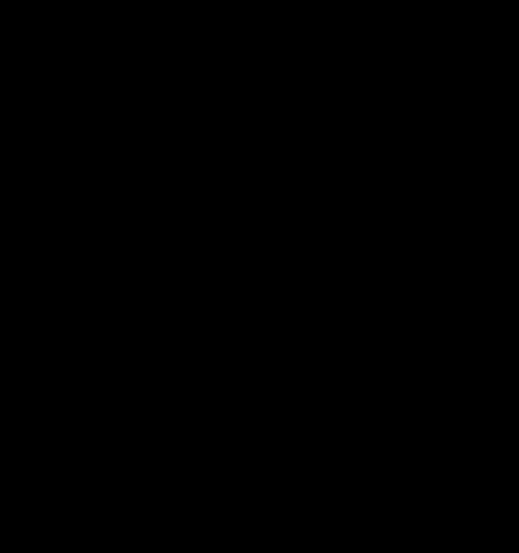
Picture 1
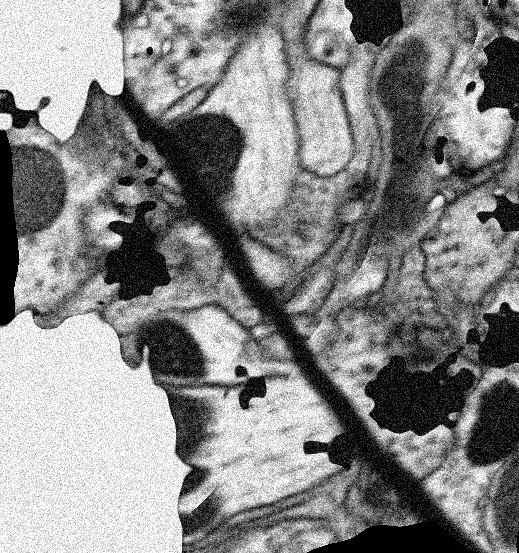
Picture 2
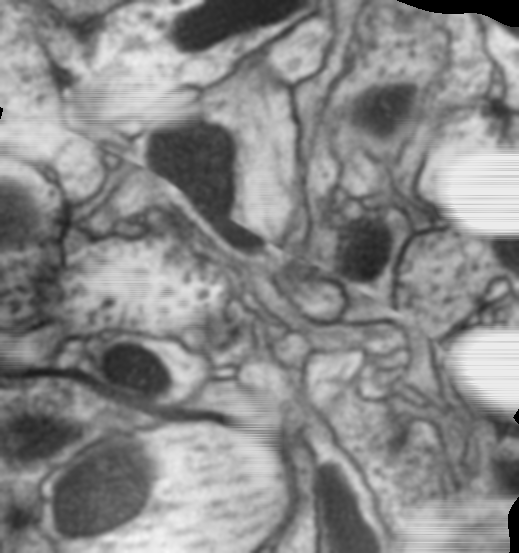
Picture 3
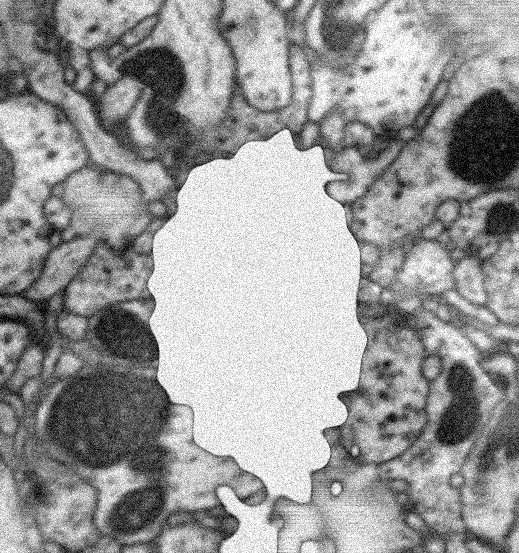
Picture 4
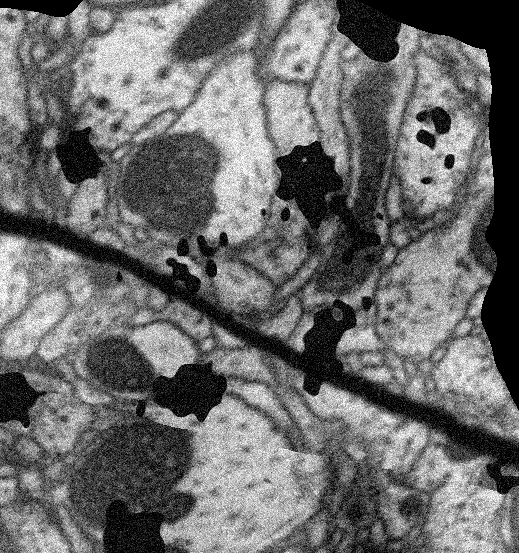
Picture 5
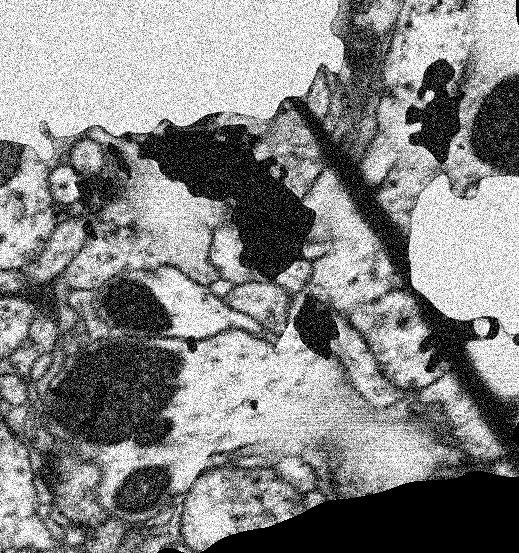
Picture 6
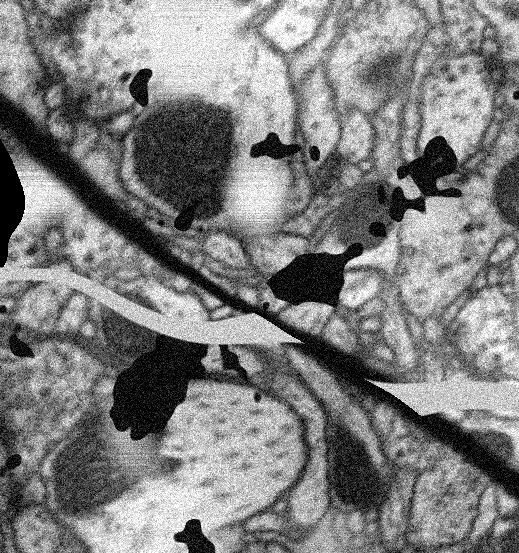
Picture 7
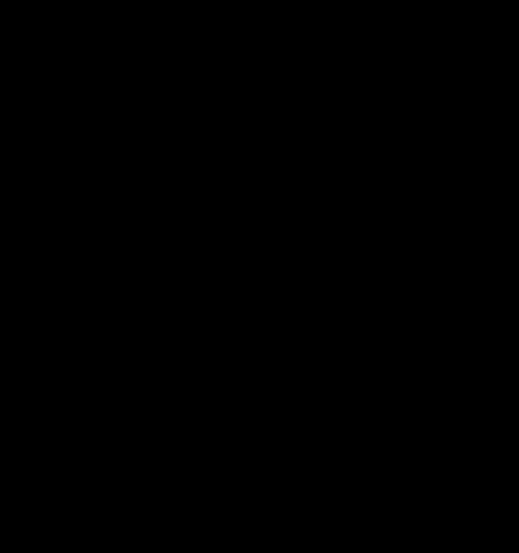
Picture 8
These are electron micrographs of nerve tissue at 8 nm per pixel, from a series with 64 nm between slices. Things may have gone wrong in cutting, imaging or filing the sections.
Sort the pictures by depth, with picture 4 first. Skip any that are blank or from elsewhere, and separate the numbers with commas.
4, 6, 2, 5, 7, 3

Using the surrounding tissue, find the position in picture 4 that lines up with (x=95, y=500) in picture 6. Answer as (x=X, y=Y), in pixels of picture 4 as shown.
(x=82, y=525)

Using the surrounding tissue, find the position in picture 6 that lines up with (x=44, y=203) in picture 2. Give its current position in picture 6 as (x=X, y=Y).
(x=2, y=160)

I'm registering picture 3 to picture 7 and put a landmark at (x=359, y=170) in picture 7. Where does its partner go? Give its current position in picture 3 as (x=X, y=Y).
(x=358, y=205)

